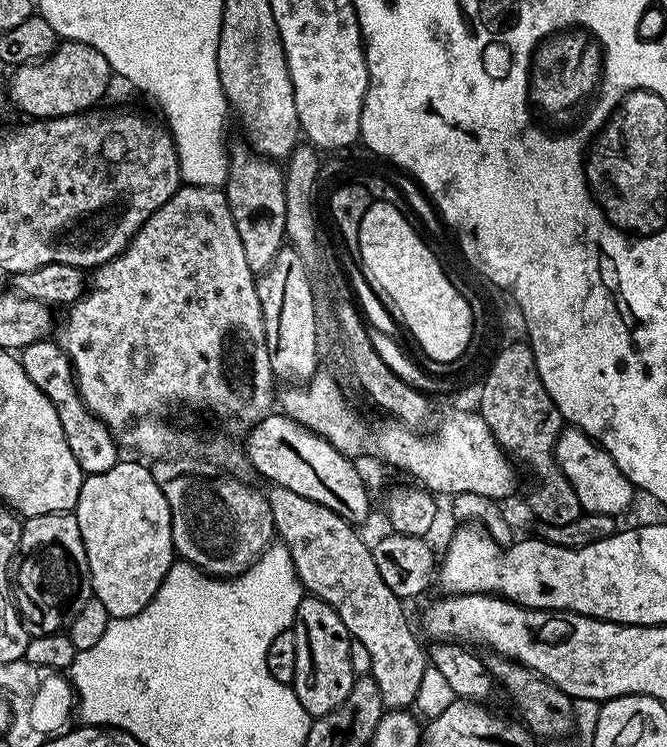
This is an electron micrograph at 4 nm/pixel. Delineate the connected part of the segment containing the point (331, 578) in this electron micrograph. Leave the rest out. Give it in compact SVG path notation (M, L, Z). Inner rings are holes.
M269 487L266 492L272 527L279 543L290 550L294 570L305 593L326 602L342 618L349 636L362 642L370 654L371 675L378 682L382 702L389 711L415 705L422 678L430 667L425 645L420 645L404 613L405 601L382 582L369 541L359 536L348 521L318 502L310 502L285 488Z

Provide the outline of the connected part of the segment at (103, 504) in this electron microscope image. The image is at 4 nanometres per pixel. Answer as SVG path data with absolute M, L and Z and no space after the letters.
M121 459L106 474L85 475L74 509L78 530L82 530L93 597L106 606L112 618L142 611L174 562L172 515L166 494L154 482L151 467L131 459Z

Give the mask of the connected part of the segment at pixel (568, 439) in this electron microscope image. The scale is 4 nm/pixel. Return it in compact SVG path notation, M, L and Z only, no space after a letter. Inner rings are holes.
M565 427L556 439L556 465L564 472L564 477L570 482L574 494L578 494L578 502L585 513L612 515L619 517L632 504L634 489L618 470L618 462L596 441L588 437L579 428Z

